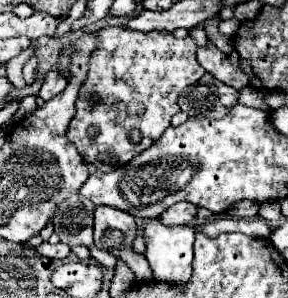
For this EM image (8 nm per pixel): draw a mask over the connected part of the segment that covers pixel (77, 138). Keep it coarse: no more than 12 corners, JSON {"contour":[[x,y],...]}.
{"contour":[[105,28],[67,134],[111,172],[205,70],[191,36]]}

